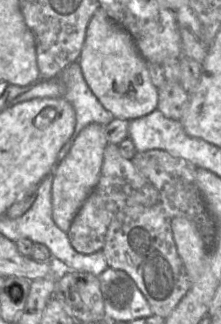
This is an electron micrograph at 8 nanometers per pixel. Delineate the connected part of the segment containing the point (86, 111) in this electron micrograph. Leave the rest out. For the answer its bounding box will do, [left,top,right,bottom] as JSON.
[57,60,114,163]

